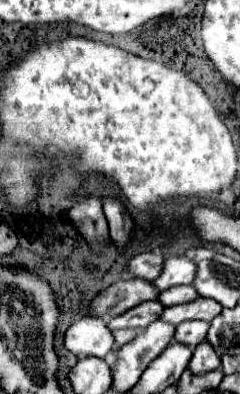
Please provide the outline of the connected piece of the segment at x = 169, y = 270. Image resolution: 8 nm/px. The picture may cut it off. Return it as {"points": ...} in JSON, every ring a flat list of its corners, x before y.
{"points":[[187,256,167,258,159,278,153,280,153,286,157,286,157,290,163,292,177,284,191,284,195,278,195,270,197,270,195,262,191,262]]}

